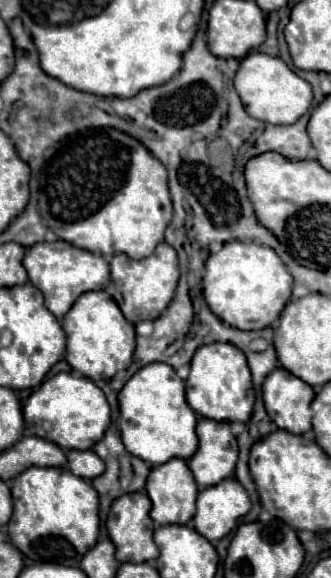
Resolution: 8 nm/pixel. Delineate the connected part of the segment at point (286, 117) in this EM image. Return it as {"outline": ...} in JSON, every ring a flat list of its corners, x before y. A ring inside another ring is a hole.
{"outline":[[250,53,240,61,240,69,234,77,234,87,248,115,274,125,296,123,310,109,312,103,310,83,300,79,282,59,270,57,266,53]]}

